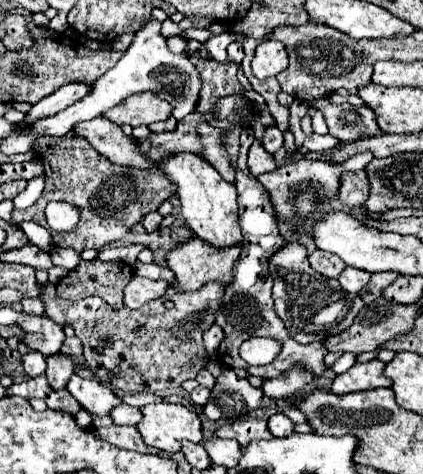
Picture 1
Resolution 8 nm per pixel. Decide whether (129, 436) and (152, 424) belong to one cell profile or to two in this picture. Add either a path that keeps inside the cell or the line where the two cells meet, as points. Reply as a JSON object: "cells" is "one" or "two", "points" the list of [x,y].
{"cells":"two","points":[[136,426],[148,446],[163,450],[166,454]]}

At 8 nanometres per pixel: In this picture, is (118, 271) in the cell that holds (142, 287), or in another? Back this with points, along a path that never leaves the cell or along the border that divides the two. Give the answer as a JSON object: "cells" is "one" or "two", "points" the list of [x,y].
{"cells":"two","points":[[125,305],[124,288],[126,288],[128,282],[132,280],[134,274]]}

